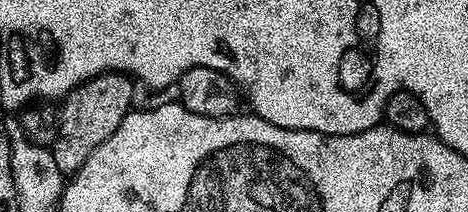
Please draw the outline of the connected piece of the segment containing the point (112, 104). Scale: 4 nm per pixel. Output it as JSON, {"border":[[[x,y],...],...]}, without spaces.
{"border":[[[102,72],[81,82],[72,92],[62,97],[59,108],[59,133],[52,142],[50,150],[53,154],[53,162],[57,162],[58,168],[65,176],[74,175],[85,164],[89,154],[93,154],[93,150],[97,150],[97,146],[101,146],[101,142],[105,142],[109,138],[109,134],[113,134],[113,130],[117,130],[117,126],[121,126],[127,113],[132,111],[134,104],[131,103],[135,100],[134,87],[136,88],[136,85],[130,76],[125,76],[121,72]]]}

